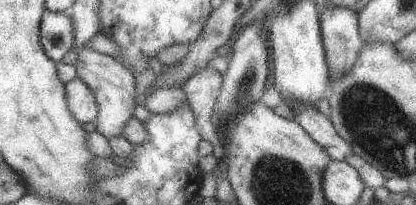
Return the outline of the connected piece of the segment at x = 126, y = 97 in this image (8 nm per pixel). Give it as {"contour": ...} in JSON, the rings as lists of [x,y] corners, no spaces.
{"contour":[[[73,42],[72,47],[75,47],[78,52],[78,59],[74,63],[71,63],[75,67],[76,76],[89,87],[89,90],[91,90],[93,96],[96,98],[97,114],[94,120],[96,131],[105,138],[119,137],[124,124],[133,117],[132,110],[134,106],[137,105],[134,103],[134,79],[130,70],[127,70],[122,64],[119,64],[109,55],[92,52],[85,47],[85,44],[75,46]]]}

